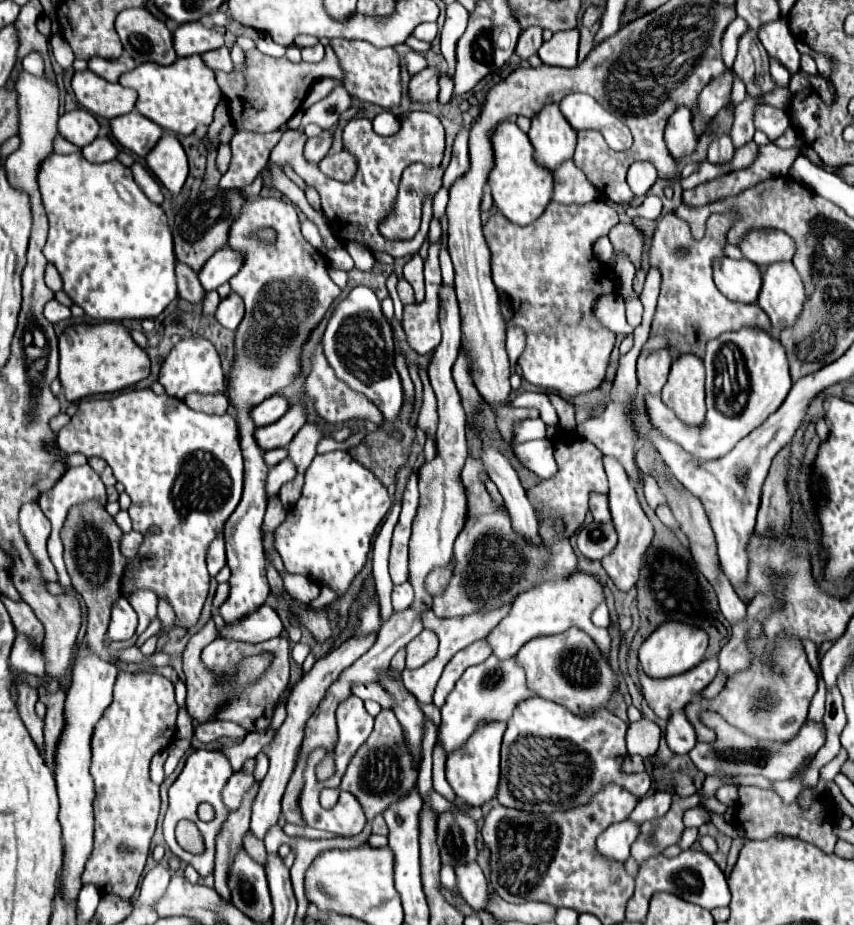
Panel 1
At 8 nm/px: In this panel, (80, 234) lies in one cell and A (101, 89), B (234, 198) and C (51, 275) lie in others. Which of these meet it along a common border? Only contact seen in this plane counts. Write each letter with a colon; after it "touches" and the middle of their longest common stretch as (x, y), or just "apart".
A: apart
B: touches (172, 240)
C: touches (58, 272)

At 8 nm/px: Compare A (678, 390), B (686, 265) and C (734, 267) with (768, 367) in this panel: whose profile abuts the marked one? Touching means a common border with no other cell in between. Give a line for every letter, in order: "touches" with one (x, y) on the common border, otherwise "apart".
A: touches (704, 401)
B: touches (738, 329)
C: apart

